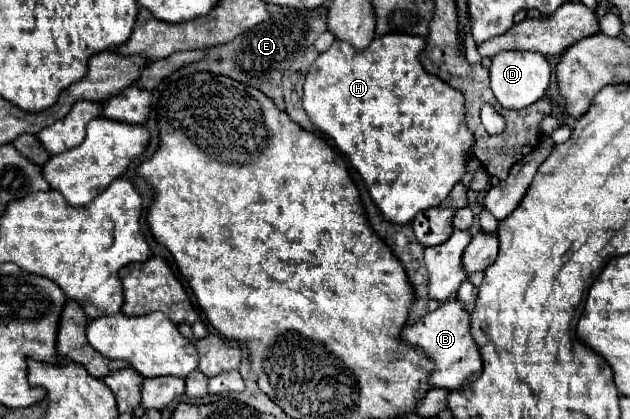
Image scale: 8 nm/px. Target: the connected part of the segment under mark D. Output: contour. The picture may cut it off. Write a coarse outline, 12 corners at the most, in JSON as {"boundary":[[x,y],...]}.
{"boundary":[[499,52],[491,88],[503,108],[525,108],[551,82],[539,52]]}

